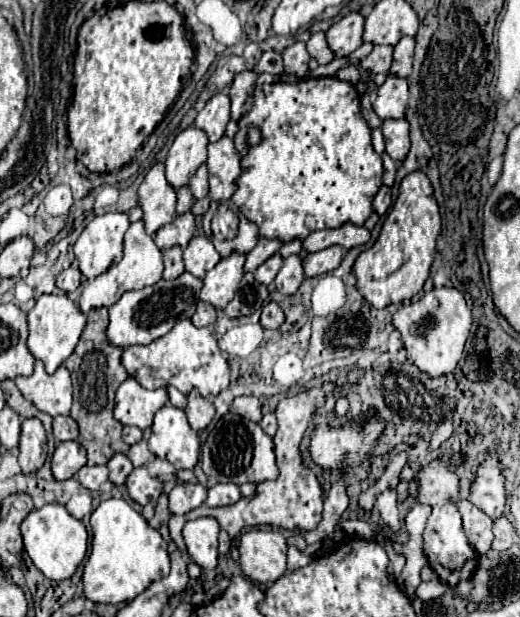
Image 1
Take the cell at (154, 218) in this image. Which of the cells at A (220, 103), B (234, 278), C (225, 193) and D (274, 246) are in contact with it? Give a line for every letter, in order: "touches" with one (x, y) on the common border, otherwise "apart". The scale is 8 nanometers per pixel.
A: apart
B: apart
C: apart
D: apart

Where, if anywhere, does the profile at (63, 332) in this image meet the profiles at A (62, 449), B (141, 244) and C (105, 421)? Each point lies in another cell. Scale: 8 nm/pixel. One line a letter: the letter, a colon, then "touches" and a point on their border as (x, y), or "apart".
A: apart
B: touches (80, 308)
C: touches (78, 340)

